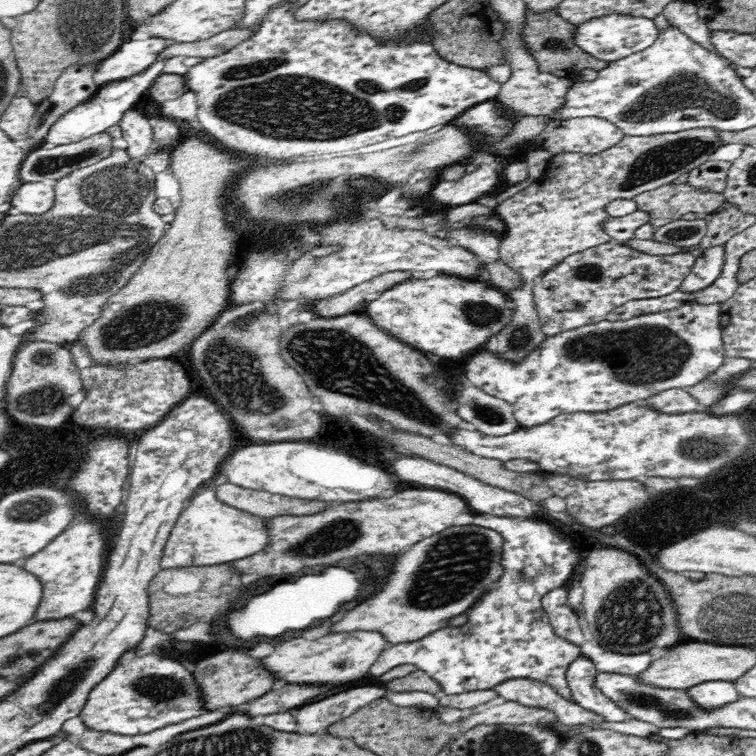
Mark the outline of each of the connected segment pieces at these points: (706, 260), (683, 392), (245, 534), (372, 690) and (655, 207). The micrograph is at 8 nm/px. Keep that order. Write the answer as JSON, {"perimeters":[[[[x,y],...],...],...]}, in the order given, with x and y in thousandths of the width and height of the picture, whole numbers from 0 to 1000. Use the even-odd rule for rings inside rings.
{"perimeters":[[[[947,324],[931,331],[930,336],[919,340],[918,352],[913,362],[903,370],[897,386],[926,386],[931,381],[942,378],[952,365],[958,349],[959,328]]],[[[886,513],[878,519],[870,519],[860,526],[848,529],[849,533],[884,548],[899,548],[918,545],[927,541],[927,534],[918,522],[910,520],[909,515]]],[[[282,642],[266,646],[242,672],[218,720],[213,751],[269,750],[310,743],[354,722],[352,688],[288,661]]],[[[487,905],[487,907],[476,907],[460,915],[450,915],[444,921],[429,923],[423,929],[399,934],[392,944],[394,958],[415,971],[423,963],[434,963],[442,955],[452,952],[460,947],[466,947],[471,939],[491,931],[495,926],[507,923],[512,918],[512,913],[503,910],[496,905]]],[[[881,243],[839,259],[843,278],[858,283],[858,296],[866,302],[901,291],[910,282],[937,287],[960,266],[956,255],[923,253],[906,243]]]]}

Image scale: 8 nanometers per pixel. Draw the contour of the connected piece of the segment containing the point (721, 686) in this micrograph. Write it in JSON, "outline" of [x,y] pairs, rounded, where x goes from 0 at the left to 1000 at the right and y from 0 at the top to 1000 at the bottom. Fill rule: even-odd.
{"outline":[[[937,899],[921,906],[909,915],[914,919],[915,927],[929,938],[938,940],[978,926],[975,909],[966,901]]]}

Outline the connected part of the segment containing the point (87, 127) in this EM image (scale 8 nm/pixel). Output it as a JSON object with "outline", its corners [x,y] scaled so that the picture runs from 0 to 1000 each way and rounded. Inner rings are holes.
{"outline":[[[209,78],[204,85],[192,90],[188,95],[171,101],[168,104],[140,110],[132,114],[124,127],[120,127],[114,135],[104,138],[83,151],[63,172],[60,190],[61,197],[75,196],[81,192],[90,192],[111,187],[119,180],[138,175],[146,167],[159,163],[159,156],[164,153],[167,146],[179,142],[188,130],[188,124],[198,116],[204,106],[214,98],[220,78]]]}

